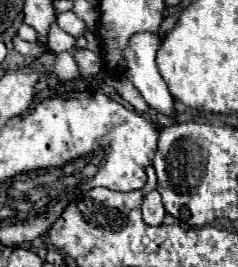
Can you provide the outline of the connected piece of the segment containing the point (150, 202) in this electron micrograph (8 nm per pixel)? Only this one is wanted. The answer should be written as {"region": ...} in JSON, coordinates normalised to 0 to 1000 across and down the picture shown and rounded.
{"region":[[[634,715],[601,753],[601,828],[618,843],[676,843],[693,813],[693,775],[668,715]]]}

